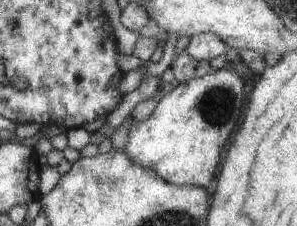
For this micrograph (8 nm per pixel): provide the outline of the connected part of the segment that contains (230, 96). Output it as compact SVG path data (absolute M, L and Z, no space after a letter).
M231 68L211 70L203 77L178 83L168 92L157 95L155 107L148 118L141 121L133 120L132 126L129 127L127 142L122 150L132 162L144 169L155 171L159 178L163 178L166 182L178 186L208 188L218 164L218 154L226 144L226 140L230 138L236 126L236 118L240 116L242 98L244 98L242 80Z

